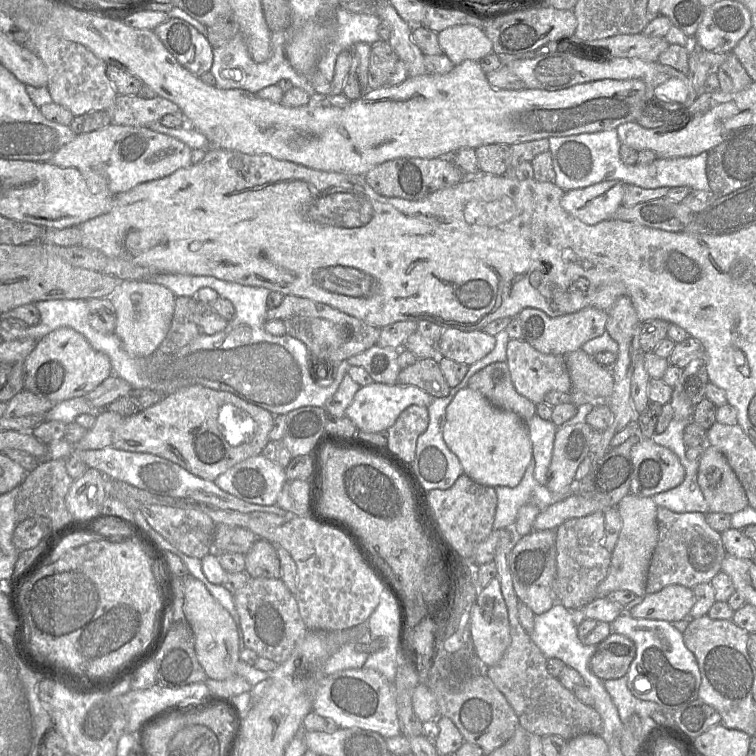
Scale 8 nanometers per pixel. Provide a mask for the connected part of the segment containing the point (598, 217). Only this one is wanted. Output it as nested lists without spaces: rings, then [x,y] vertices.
[[[608,180],[565,191],[560,205],[568,214],[583,223],[595,225],[610,219],[622,205],[624,185],[616,180]]]

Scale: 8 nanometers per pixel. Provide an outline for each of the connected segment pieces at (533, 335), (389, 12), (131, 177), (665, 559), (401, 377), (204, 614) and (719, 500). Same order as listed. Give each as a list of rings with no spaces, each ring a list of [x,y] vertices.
[[[586,307],[578,312],[558,317],[550,317],[536,308],[525,308],[518,319],[522,327],[524,340],[544,354],[564,355],[581,349],[587,341],[601,336],[606,331],[608,312],[596,307]]]
[[[389,2],[380,7],[377,16],[390,26],[388,42],[398,58],[406,64],[408,77],[426,74],[424,54],[411,38],[412,25],[403,20]]]
[[[110,124],[103,129],[77,135],[48,162],[61,168],[78,169],[93,194],[116,196],[138,184],[163,178],[192,165],[191,156],[192,149],[172,136],[149,127]]]
[[[657,507],[657,527],[658,540],[648,569],[647,594],[673,584],[693,588],[700,583],[709,583],[721,571],[721,563],[727,553],[721,533],[708,525],[705,514],[676,513],[664,507]]]
[[[439,358],[418,359],[413,365],[400,370],[397,377],[397,384],[417,386],[433,398],[447,397],[451,389],[440,369]]]
[[[193,577],[185,589],[184,614],[194,634],[196,656],[210,679],[224,680],[236,675],[240,660],[239,637],[230,613],[212,596],[206,586]]]
[[[705,446],[697,482],[711,512],[732,515],[749,504],[737,475],[724,454],[714,446]]]

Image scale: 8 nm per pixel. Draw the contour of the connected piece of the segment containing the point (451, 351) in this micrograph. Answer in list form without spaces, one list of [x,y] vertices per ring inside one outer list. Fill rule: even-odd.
[[[443,329],[437,342],[437,356],[472,365],[489,354],[496,345],[494,336],[482,330]]]

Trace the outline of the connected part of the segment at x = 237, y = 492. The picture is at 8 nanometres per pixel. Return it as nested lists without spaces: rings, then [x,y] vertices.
[[[263,454],[237,463],[215,480],[216,485],[246,502],[270,506],[286,482],[285,468]]]

